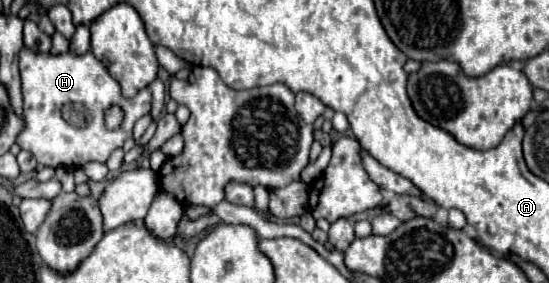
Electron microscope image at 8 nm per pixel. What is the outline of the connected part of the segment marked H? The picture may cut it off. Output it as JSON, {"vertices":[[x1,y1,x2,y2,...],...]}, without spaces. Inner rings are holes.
{"vertices":[[23,47,19,67,27,127,17,137,17,145,33,153,41,165,79,169,91,161,105,163,109,155,123,147,123,143,133,135,135,121,151,111,149,87,141,89,131,99,123,97,117,81,109,75,109,71,105,71,105,65,97,61,91,51,79,57,73,53,33,53],[113,105,123,111,123,123,119,129,105,127,105,111]]}

